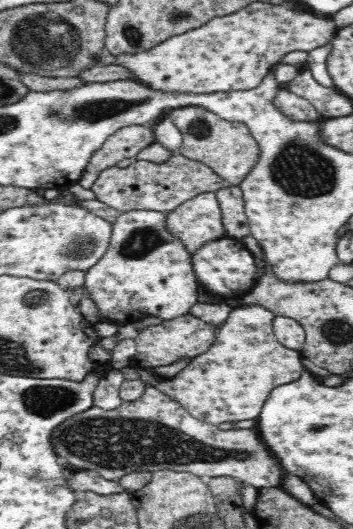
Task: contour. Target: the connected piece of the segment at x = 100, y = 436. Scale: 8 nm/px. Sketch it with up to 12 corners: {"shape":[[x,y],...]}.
{"shape":[[149,385],[51,435],[73,491],[129,473],[307,485],[257,427],[221,431]]}

